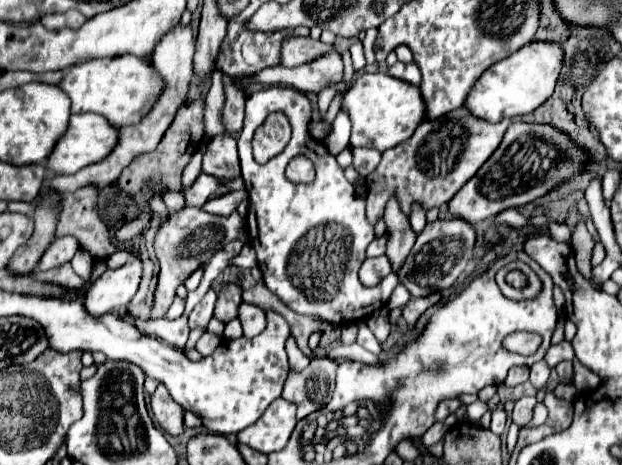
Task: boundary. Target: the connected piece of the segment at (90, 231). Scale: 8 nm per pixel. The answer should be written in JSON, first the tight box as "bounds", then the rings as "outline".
{"bounds":[57,186,117,260],"outline":[[[87,186],[75,194],[65,194],[61,200],[61,212],[57,222],[57,238],[73,236],[79,248],[89,252],[95,260],[105,260],[117,246],[111,240],[107,226],[97,214],[97,188]]]}

